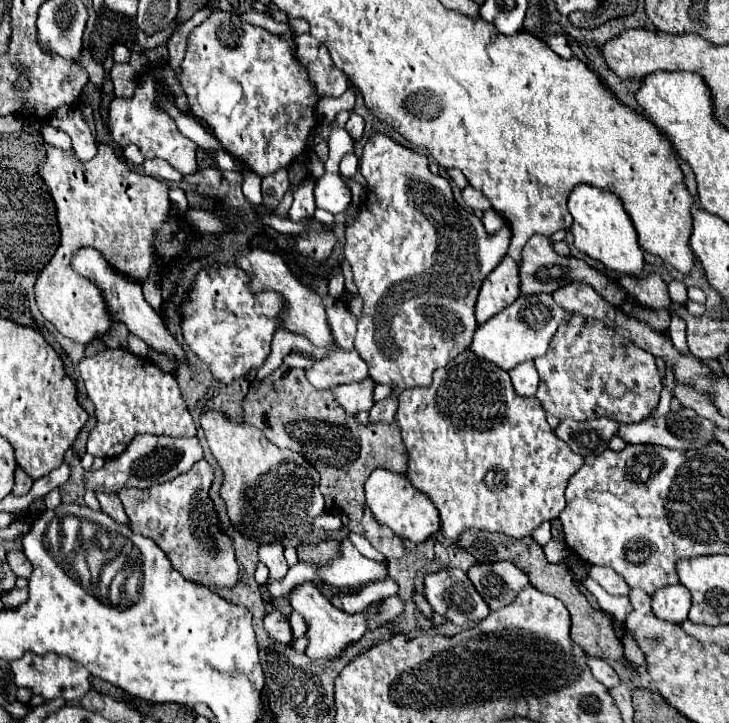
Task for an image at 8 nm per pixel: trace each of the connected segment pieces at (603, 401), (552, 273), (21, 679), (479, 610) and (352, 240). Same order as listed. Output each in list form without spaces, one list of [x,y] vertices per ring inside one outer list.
[[[572,314],[552,338],[548,354],[534,362],[540,374],[536,398],[542,402],[542,408],[556,418],[590,420],[614,416],[622,424],[632,424],[652,416],[660,400],[662,384],[654,356],[614,330],[608,330],[600,320]]]
[[[534,234],[528,244],[522,250],[522,260],[518,262],[518,270],[520,270],[520,292],[522,294],[552,294],[556,288],[564,286],[566,282],[588,282],[602,298],[606,298],[608,302],[612,302],[614,306],[622,306],[626,292],[622,286],[614,284],[606,274],[590,268],[584,260],[580,258],[572,258],[572,256],[558,256],[552,250],[552,244],[546,236]]]
[[[24,654],[16,662],[8,662],[10,670],[14,674],[14,682],[18,688],[28,688],[32,694],[38,694],[42,698],[64,698],[66,702],[82,700],[92,684],[90,684],[90,672],[84,668],[80,662],[70,660],[66,656],[56,656],[56,654]]]
[[[442,568],[424,576],[422,596],[430,602],[434,614],[444,616],[456,626],[482,622],[490,608],[474,590],[466,572],[458,568]]]
[[[374,132],[368,142],[364,144],[364,154],[360,160],[360,172],[366,178],[366,202],[362,206],[362,210],[358,212],[358,216],[352,220],[352,224],[346,226],[346,244],[344,244],[344,256],[352,266],[354,272],[354,284],[358,288],[358,294],[364,302],[364,310],[362,316],[358,320],[358,334],[354,340],[354,348],[360,354],[360,358],[364,358],[364,362],[368,362],[368,374],[378,382],[378,384],[390,384],[394,386],[394,396],[398,396],[402,390],[406,388],[414,388],[414,386],[428,386],[432,382],[432,372],[438,370],[440,366],[444,368],[452,358],[456,358],[460,352],[464,352],[466,348],[470,348],[472,344],[472,336],[476,330],[476,318],[474,318],[474,306],[476,306],[476,298],[478,298],[478,290],[482,286],[482,280],[500,264],[500,260],[508,254],[508,244],[510,244],[510,230],[506,226],[502,226],[496,234],[488,234],[482,226],[482,220],[470,212],[466,212],[452,196],[452,188],[448,184],[446,178],[432,174],[428,168],[428,158],[424,154],[418,154],[398,142],[394,142],[392,138],[388,138],[386,134],[378,134]]]

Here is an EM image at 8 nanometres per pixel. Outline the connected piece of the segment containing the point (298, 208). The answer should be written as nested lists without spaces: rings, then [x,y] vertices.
[[[310,176],[300,184],[300,190],[294,194],[294,202],[288,210],[288,218],[294,222],[300,222],[308,216],[314,214],[316,210],[316,202],[314,202],[314,186],[316,186],[316,178]]]

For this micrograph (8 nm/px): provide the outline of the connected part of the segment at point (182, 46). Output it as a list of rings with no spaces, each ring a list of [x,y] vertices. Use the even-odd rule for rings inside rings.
[[[208,8],[198,10],[188,22],[180,24],[180,26],[176,28],[176,32],[172,34],[172,38],[170,38],[170,42],[168,42],[168,52],[170,52],[170,60],[168,60],[168,62],[176,68],[176,72],[180,70],[180,60],[184,58],[184,52],[186,52],[186,38],[188,38],[188,34],[190,34],[190,30],[196,28],[196,26],[200,24],[200,20],[208,18],[208,14],[212,14],[212,10],[208,10]]]

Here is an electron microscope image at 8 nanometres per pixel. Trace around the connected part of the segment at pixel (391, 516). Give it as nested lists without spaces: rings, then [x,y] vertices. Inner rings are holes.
[[[380,468],[374,470],[366,482],[366,502],[380,524],[392,528],[400,538],[406,538],[414,544],[428,540],[440,528],[438,508],[434,506],[434,502],[426,494],[416,490],[402,474],[394,474]]]

